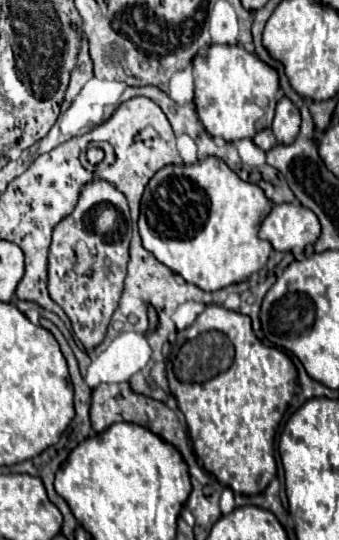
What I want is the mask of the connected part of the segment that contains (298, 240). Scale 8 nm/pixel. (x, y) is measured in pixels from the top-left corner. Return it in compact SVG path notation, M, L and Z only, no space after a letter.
M278 204L260 226L260 238L268 240L278 252L292 252L296 260L304 258L304 248L320 236L320 222L310 208L296 204Z

